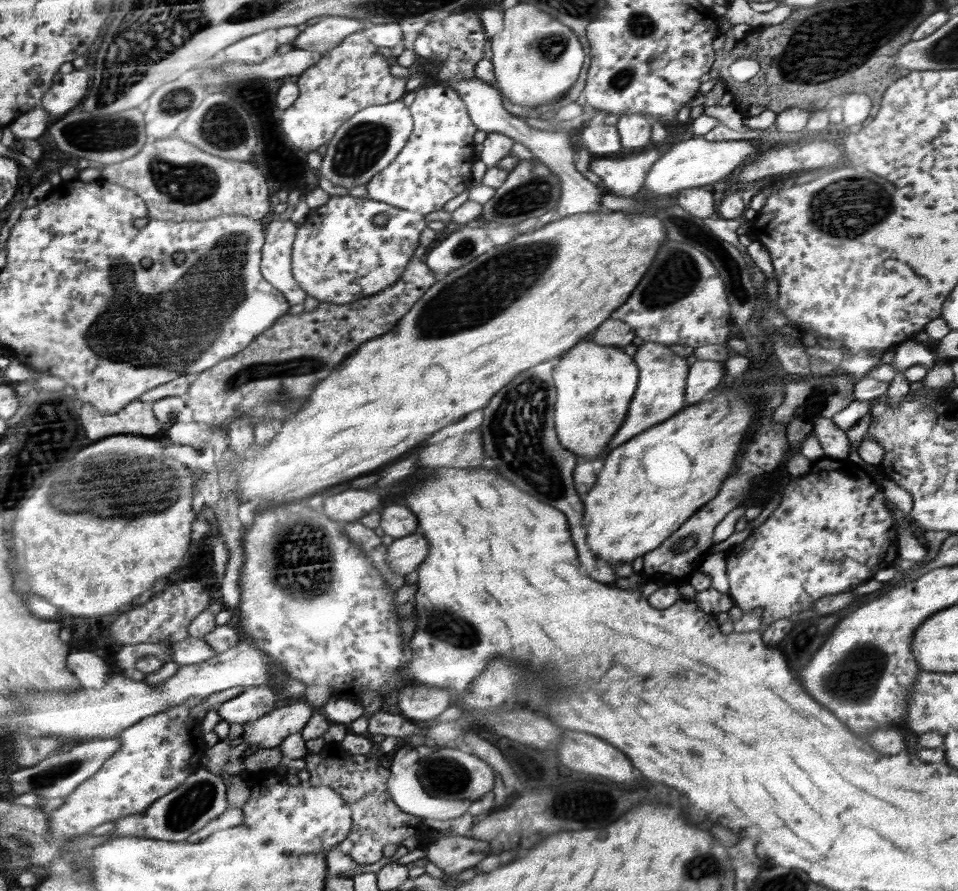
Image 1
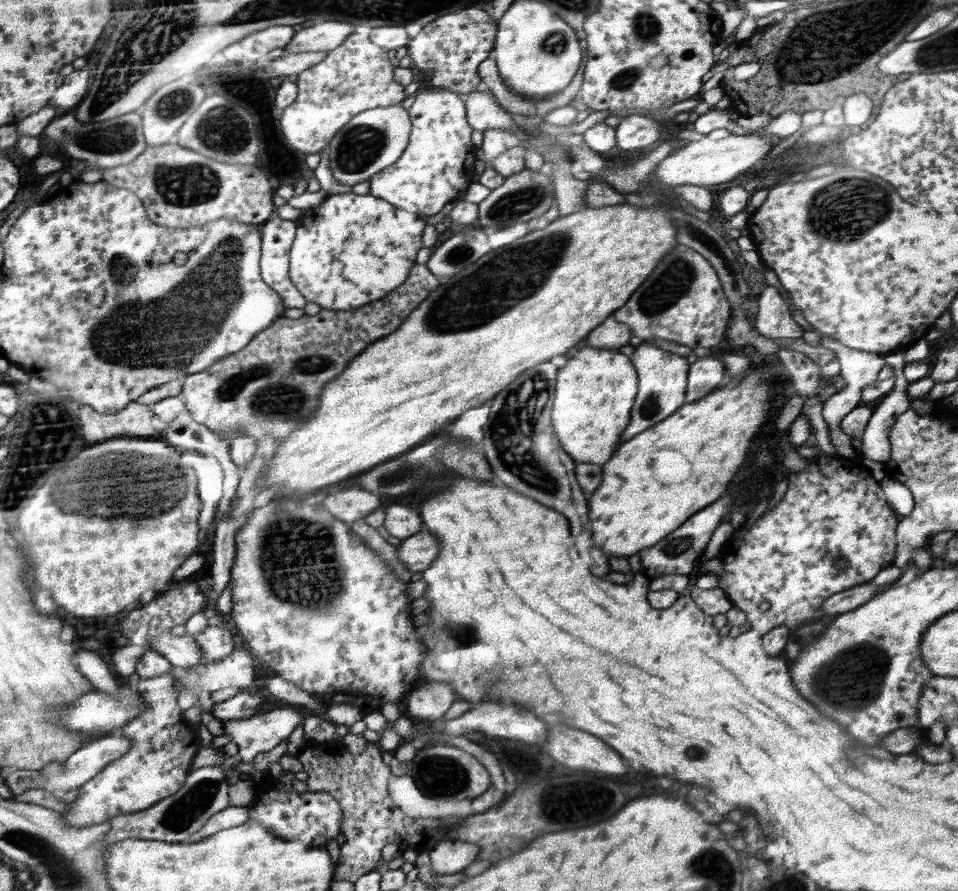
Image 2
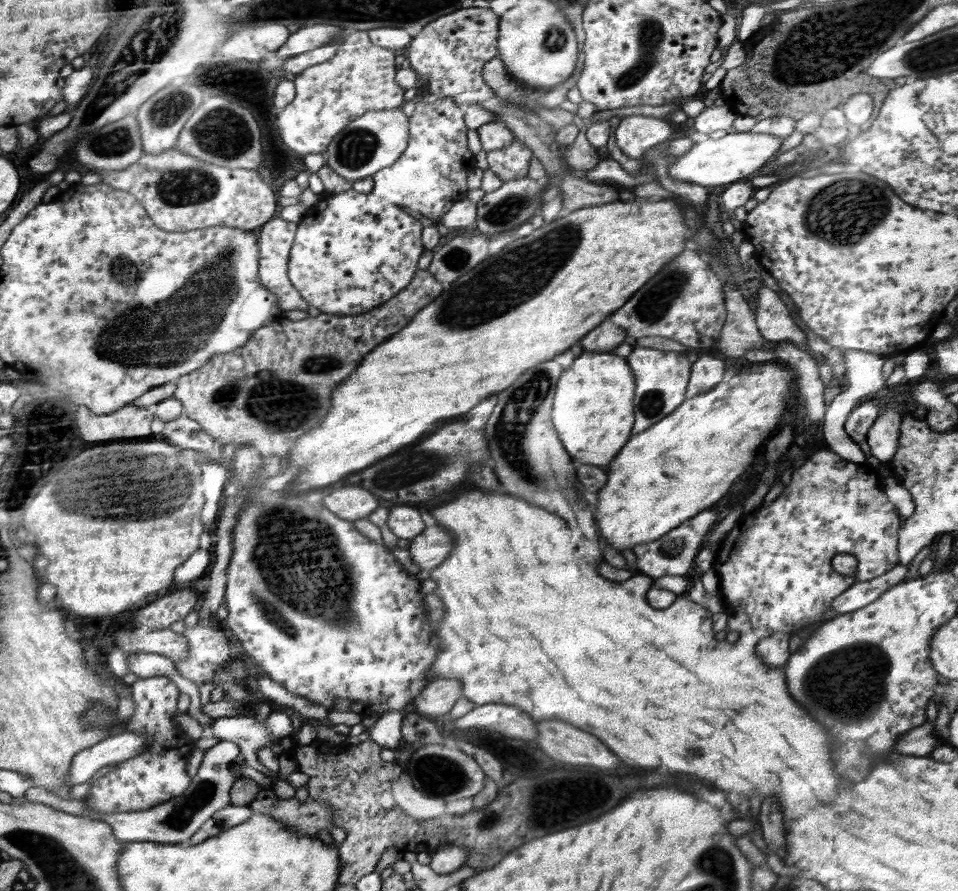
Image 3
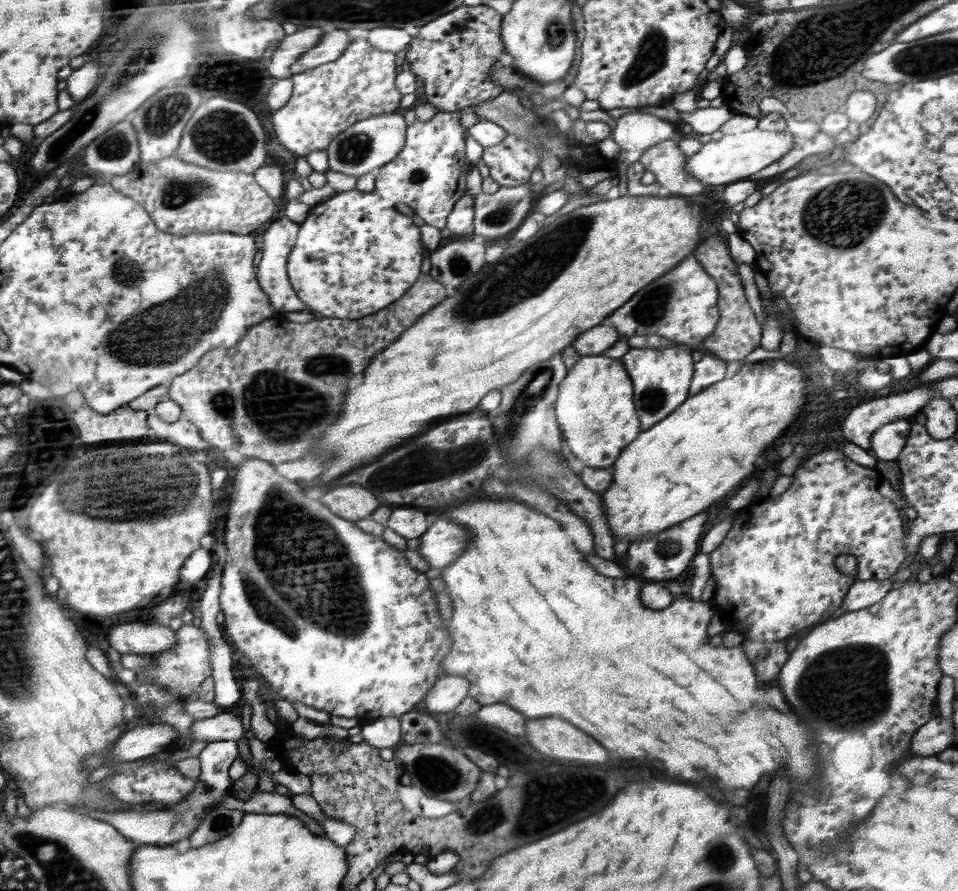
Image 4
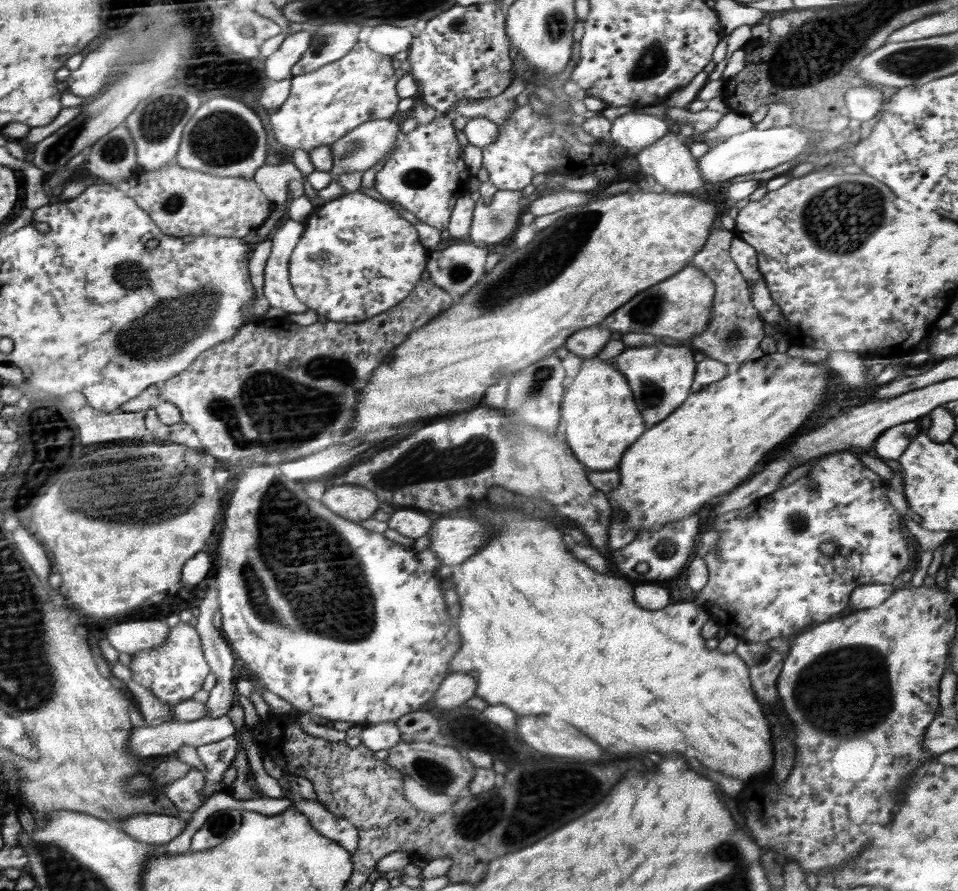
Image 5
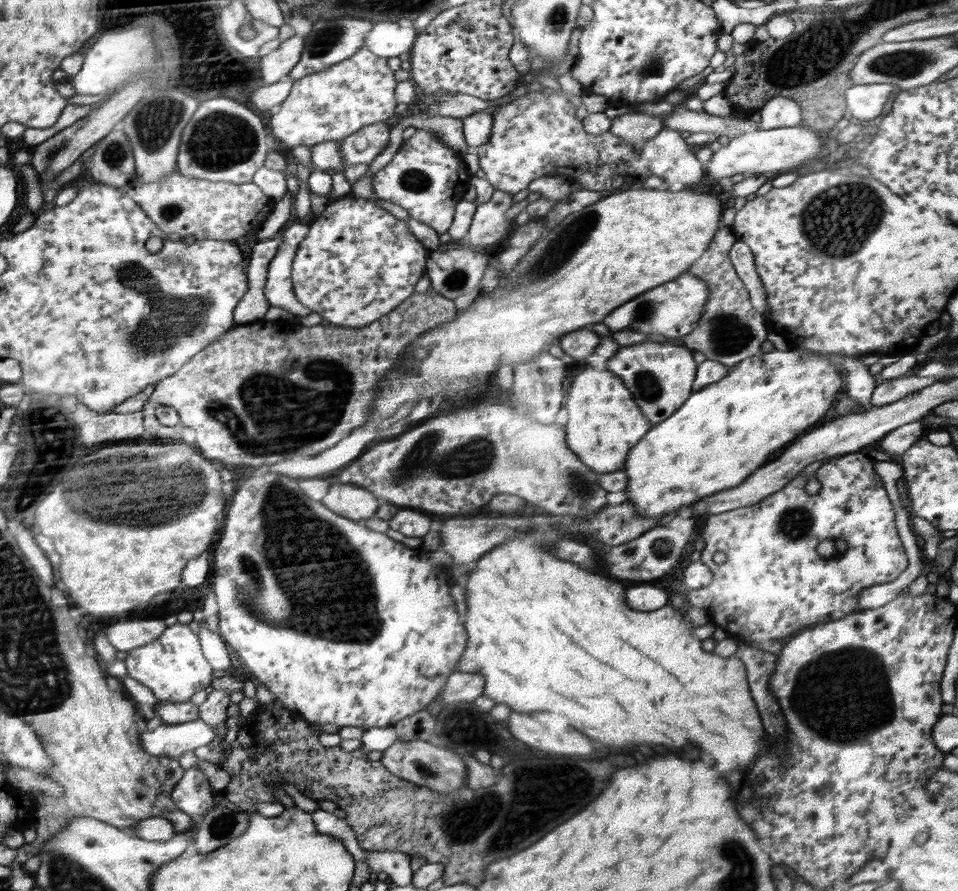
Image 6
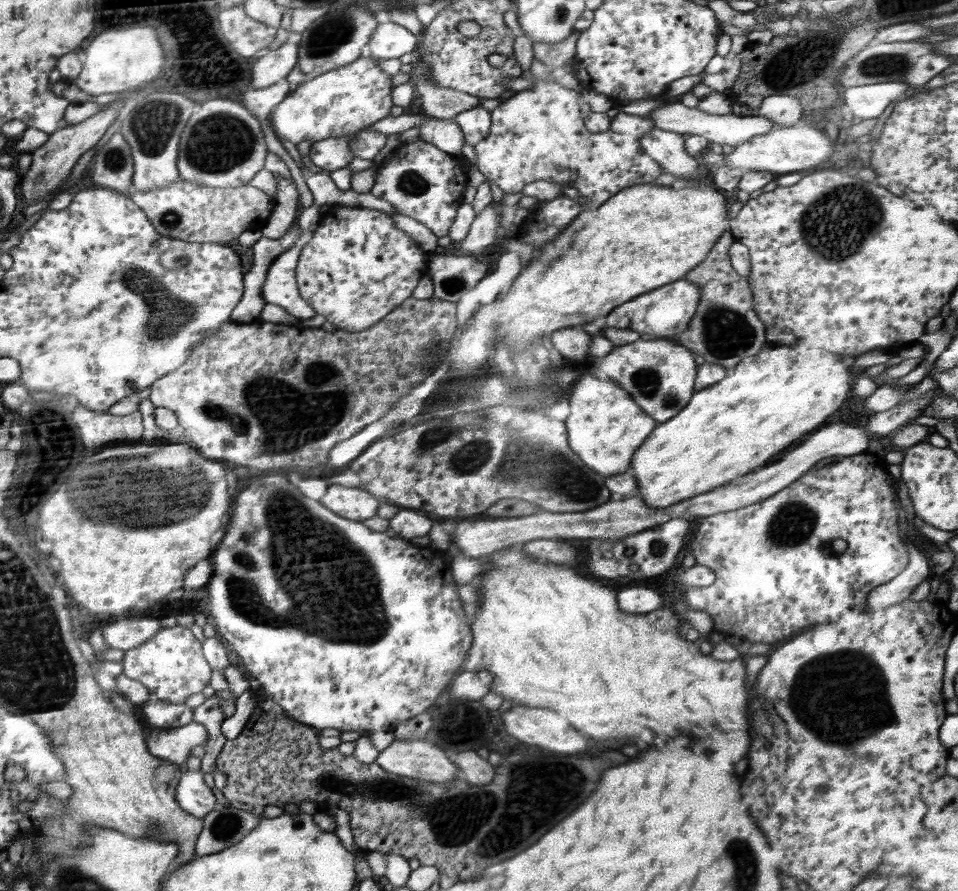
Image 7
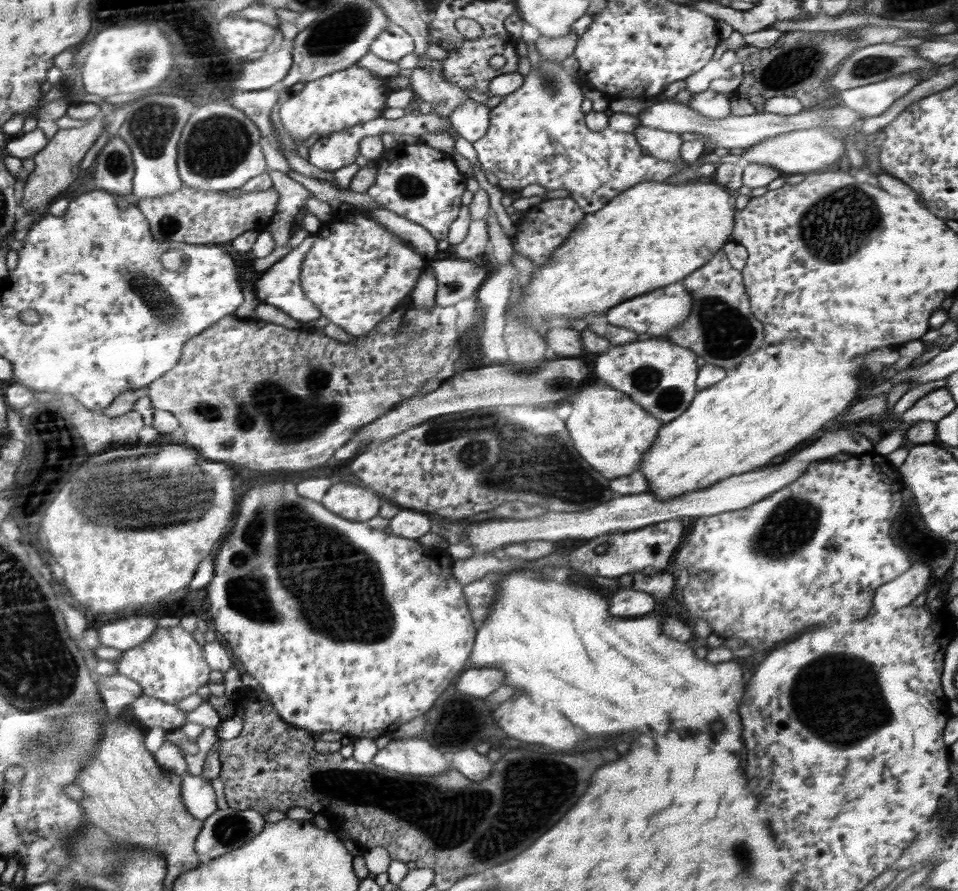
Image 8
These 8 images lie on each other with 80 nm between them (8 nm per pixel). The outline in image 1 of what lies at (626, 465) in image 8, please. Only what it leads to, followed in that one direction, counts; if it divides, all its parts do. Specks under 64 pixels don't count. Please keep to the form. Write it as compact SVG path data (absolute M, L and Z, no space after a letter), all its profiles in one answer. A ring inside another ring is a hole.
M591 340L580 341L556 366L556 386L560 386L560 406L556 406L556 432L579 460L600 458L628 412L639 379L634 358L622 348L600 346Z

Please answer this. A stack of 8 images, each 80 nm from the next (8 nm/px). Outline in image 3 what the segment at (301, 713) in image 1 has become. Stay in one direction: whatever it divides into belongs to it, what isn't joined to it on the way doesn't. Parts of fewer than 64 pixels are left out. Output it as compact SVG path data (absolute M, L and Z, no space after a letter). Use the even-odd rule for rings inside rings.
M288 711L268 712L266 720L259 722L252 714L243 717L218 718L210 724L210 734L222 741L235 742L240 746L244 764L264 772L266 768L258 762L258 750L272 746L293 734L292 720Z

